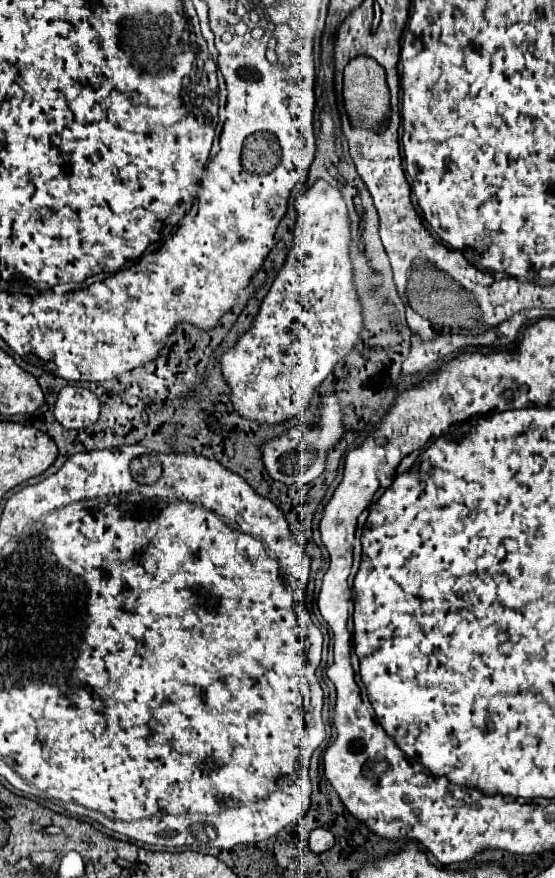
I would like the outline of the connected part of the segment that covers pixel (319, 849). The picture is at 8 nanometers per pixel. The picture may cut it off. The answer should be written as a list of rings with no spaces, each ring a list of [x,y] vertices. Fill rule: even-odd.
[[[317,827],[311,831],[311,837],[309,837],[309,847],[313,853],[323,853],[327,849],[333,847],[333,833],[323,829],[323,827]]]

